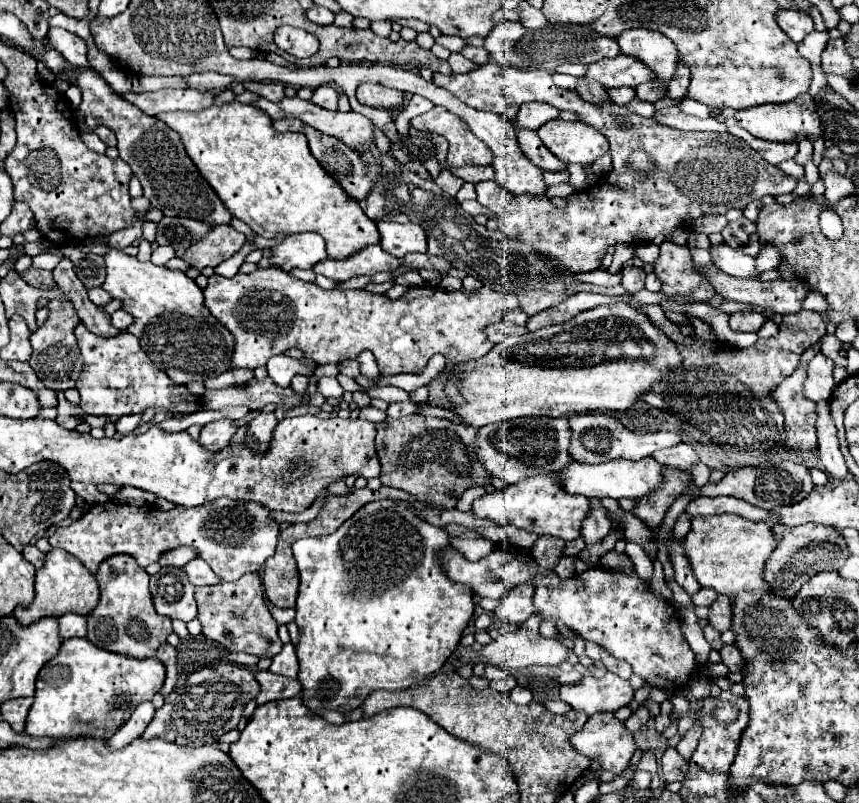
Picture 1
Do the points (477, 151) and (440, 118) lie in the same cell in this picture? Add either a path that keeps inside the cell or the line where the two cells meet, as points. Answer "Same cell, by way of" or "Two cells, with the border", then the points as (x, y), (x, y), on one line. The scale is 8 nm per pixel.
Same cell, by way of (460, 139)

